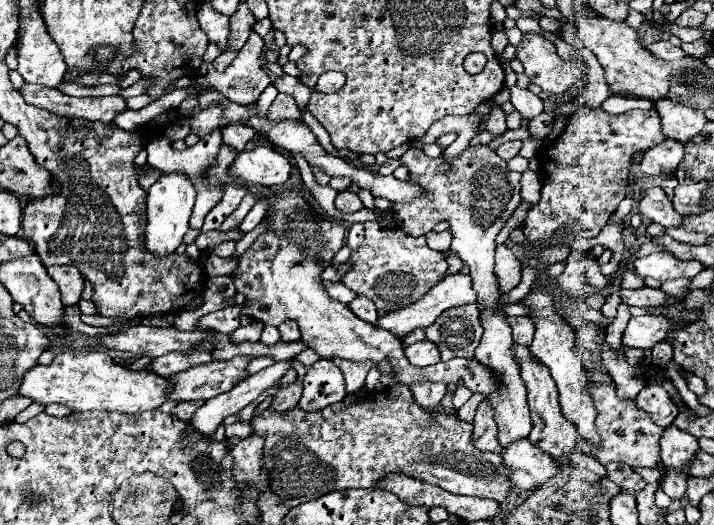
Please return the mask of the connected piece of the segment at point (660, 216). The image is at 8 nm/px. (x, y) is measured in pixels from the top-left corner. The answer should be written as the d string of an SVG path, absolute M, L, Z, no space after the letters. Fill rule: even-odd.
M651 188L649 192L645 192L645 196L639 202L639 214L665 228L675 226L681 220L681 214L673 210L671 200L667 198L663 188Z

